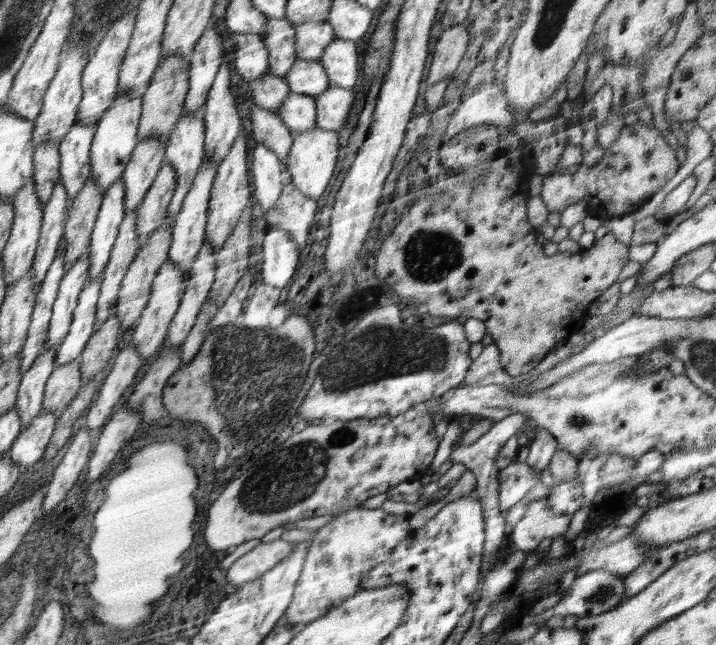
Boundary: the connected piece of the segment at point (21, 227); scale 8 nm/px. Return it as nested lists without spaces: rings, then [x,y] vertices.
[[[33,180],[24,186],[15,200],[16,223],[14,223],[13,234],[3,255],[8,291],[23,276],[33,270],[44,206],[38,200]]]

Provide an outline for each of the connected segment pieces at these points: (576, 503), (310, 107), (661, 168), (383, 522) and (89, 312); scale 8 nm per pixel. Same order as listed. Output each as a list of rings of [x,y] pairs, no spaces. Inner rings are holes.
[[[556,482],[545,499],[550,510],[557,516],[568,515],[572,518],[572,514],[576,510],[580,510],[580,506],[584,504],[584,500],[582,500],[582,482],[572,482],[572,484]]]
[[[291,91],[289,98],[277,110],[277,114],[292,132],[307,131],[316,127],[316,103],[312,97]]]
[[[637,122],[633,125],[627,125],[622,130],[618,138],[604,149],[602,158],[596,164],[587,166],[580,163],[580,168],[574,174],[561,171],[544,176],[539,195],[550,213],[560,213],[570,204],[579,200],[586,201],[588,213],[604,222],[615,216],[632,214],[642,205],[650,202],[652,195],[666,185],[674,175],[678,174],[679,168],[682,168],[682,160],[678,160],[678,147],[670,147],[661,131],[656,129],[653,124],[649,127],[643,122]]]
[[[356,507],[348,511],[338,513],[334,520],[318,529],[312,543],[310,544],[309,558],[302,571],[301,582],[297,584],[296,594],[292,604],[285,611],[284,623],[289,625],[312,623],[326,615],[333,607],[338,607],[345,602],[349,596],[356,595],[362,590],[359,580],[376,568],[378,564],[389,559],[392,550],[401,541],[408,538],[410,526],[408,526],[408,515],[386,512],[382,508],[363,509]]]
[[[103,272],[84,285],[82,292],[80,292],[69,331],[57,348],[56,367],[61,364],[68,364],[75,358],[79,359],[82,350],[86,348],[85,344],[90,340],[92,333],[95,332],[95,314],[102,277]]]

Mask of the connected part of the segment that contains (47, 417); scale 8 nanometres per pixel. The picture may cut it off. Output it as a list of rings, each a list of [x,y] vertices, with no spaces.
[[[42,413],[34,418],[34,424],[30,429],[24,430],[12,450],[12,459],[16,465],[22,467],[22,471],[32,468],[45,454],[46,447],[50,443],[56,428],[59,416],[54,413]]]

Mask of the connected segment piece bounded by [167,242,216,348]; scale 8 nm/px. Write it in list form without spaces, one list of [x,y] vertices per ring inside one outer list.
[[[204,242],[200,254],[196,258],[193,267],[189,268],[189,287],[181,300],[181,307],[174,315],[172,326],[169,328],[167,346],[178,348],[185,341],[191,328],[194,326],[202,304],[206,302],[208,293],[215,279],[216,248],[212,244]]]

